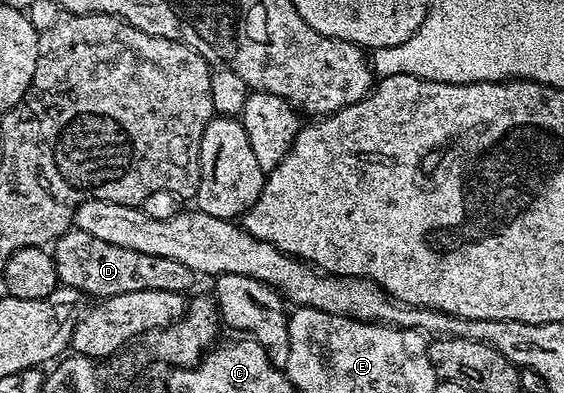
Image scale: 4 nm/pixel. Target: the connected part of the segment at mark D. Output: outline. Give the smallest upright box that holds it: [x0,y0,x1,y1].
[51,230,194,298]

